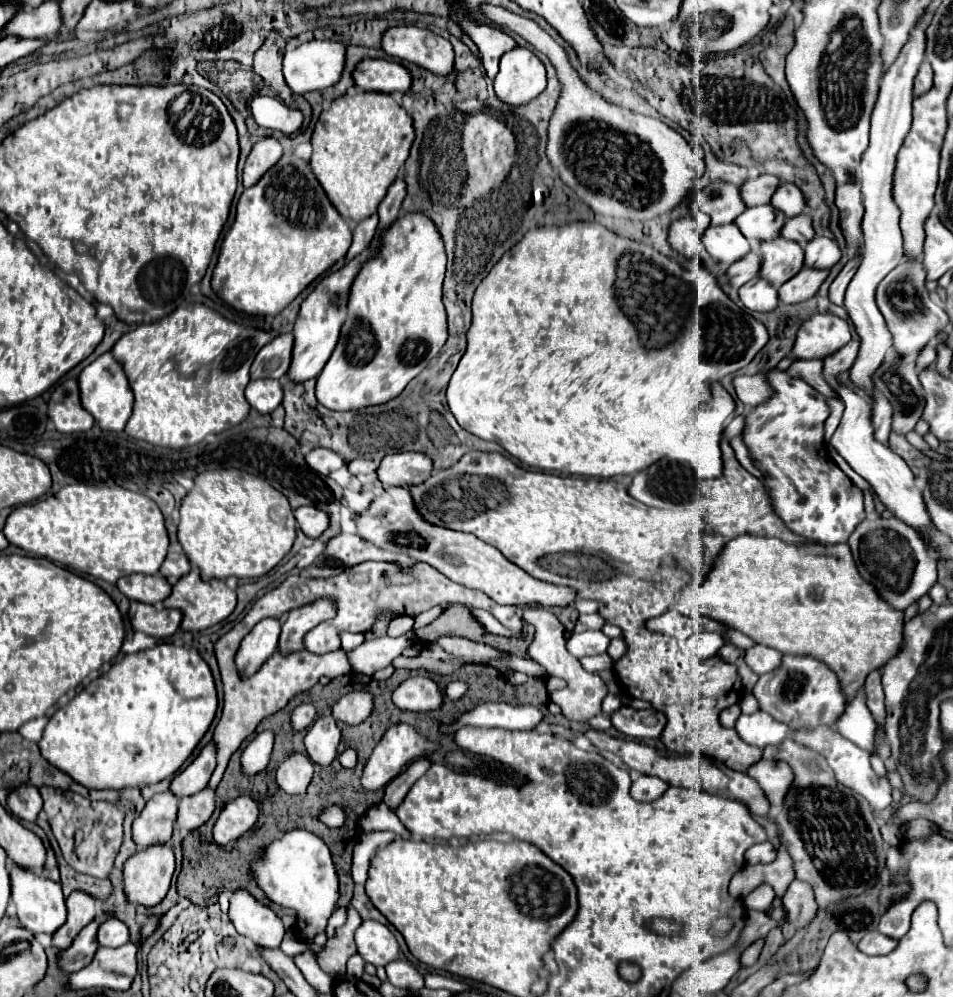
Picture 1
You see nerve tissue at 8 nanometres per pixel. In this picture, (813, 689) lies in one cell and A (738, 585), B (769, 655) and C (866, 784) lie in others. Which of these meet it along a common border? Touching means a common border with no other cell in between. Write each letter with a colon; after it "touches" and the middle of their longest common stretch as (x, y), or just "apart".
A: touches (827, 667)
B: touches (773, 669)
C: touches (812, 728)

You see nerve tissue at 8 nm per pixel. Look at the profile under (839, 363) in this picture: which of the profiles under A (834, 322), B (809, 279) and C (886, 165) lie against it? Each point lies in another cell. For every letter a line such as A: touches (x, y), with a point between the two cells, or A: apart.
A: touches (838, 349)
B: apart
C: touches (857, 352)

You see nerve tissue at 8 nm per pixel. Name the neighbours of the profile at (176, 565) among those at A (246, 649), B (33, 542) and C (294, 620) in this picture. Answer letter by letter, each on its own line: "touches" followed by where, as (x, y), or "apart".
A: apart
B: touches (164, 559)
C: apart

